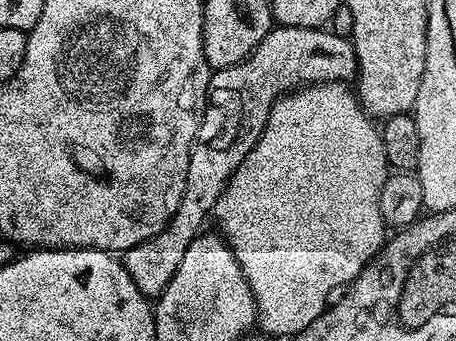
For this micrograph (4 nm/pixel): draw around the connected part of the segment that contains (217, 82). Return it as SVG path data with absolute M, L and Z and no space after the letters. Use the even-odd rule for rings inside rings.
M285 24L274 26L266 34L266 38L262 38L262 42L258 42L258 46L245 58L242 62L238 62L229 68L218 68L212 73L212 81L208 83L208 104L204 107L204 114L200 117L200 129L196 135L196 141L192 143L192 153L190 154L190 166L186 170L186 190L182 190L182 202L178 202L178 210L170 218L170 222L164 227L163 232L159 232L154 238L150 238L146 242L142 242L138 246L134 246L129 252L123 253L122 259L126 270L130 274L130 278L134 278L134 286L138 286L138 290L142 290L142 294L149 298L159 297L162 290L166 290L166 282L170 282L170 278L174 278L174 270L178 270L182 258L186 254L186 250L190 246L190 242L194 242L194 238L201 235L204 223L209 223L210 217L216 211L216 203L222 194L224 187L228 185L228 179L238 170L238 166L242 166L242 158L246 158L246 154L250 154L250 150L254 150L254 146L258 142L258 138L262 134L262 130L268 121L270 110L274 106L274 102L280 97L285 96L287 92L295 92L298 88L303 88L309 84L326 84L329 82L352 82L357 79L356 71L358 70L358 62L354 54L354 46L351 39L346 36L339 36L330 30L324 28L303 28L302 26L286 26Z

